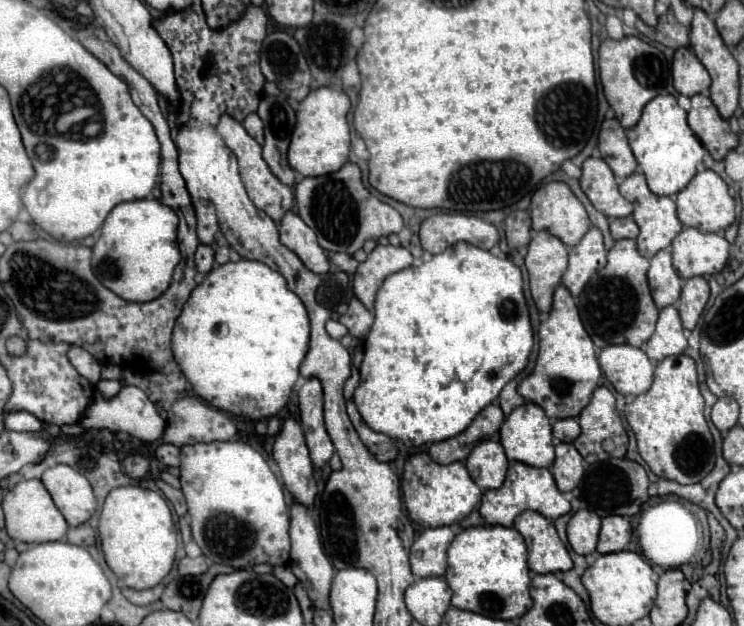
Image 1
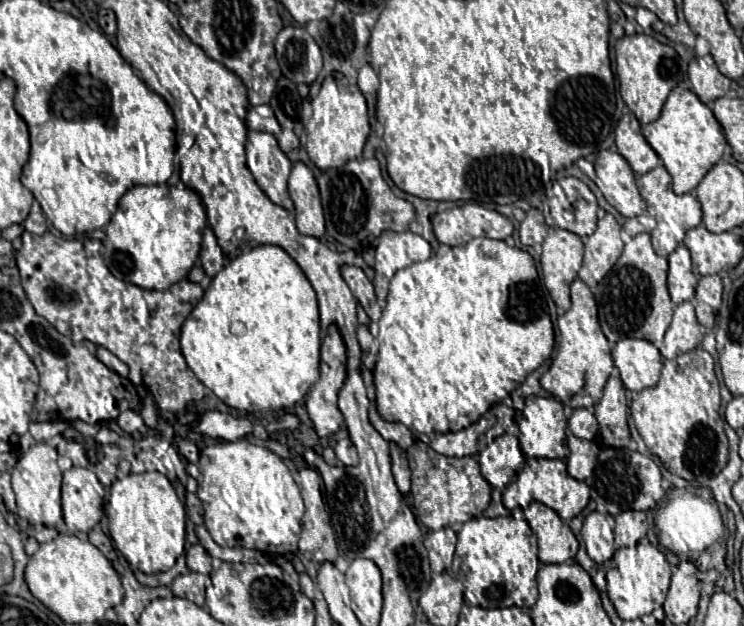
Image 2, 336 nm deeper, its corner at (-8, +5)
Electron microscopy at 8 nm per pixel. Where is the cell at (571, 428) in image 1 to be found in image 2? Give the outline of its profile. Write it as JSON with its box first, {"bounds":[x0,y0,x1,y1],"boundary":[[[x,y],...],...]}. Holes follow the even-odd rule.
{"bounds":[568,409,598,439],"boundary":[[[576,409],[568,419],[568,427],[572,435],[580,439],[594,439],[594,435],[598,433],[598,421],[588,409]]]}

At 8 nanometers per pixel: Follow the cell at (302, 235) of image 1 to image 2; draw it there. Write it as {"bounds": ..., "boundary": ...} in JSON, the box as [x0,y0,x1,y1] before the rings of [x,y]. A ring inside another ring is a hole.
{"bounds":[288,161,324,237],"boundary":[[[302,161],[294,163],[288,177],[288,191],[296,207],[296,225],[300,233],[322,237],[324,235],[324,213],[316,179],[308,165]]]}

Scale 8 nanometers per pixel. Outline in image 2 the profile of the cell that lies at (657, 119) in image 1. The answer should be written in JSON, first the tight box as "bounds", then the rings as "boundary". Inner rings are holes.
{"bounds":[642,89,726,193],"boundary":[[[672,89],[668,95],[660,119],[654,123],[648,123],[642,127],[646,141],[652,145],[652,149],[662,159],[664,167],[672,175],[674,193],[692,193],[702,177],[722,159],[722,153],[726,149],[726,137],[722,131],[722,125],[714,117],[712,109],[704,105],[690,89]]]}

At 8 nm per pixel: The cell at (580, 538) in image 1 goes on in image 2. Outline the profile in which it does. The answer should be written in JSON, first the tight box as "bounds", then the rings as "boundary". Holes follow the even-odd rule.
{"bounds":[582,511,614,563],"boundary":[[[598,511],[590,513],[582,527],[582,539],[588,555],[596,563],[606,563],[614,555],[614,519]]]}

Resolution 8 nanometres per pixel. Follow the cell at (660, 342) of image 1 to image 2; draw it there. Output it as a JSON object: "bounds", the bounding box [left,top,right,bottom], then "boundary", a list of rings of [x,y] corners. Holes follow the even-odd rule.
{"bounds":[660,301,704,359],"boundary":[[[690,301],[680,303],[676,307],[674,319],[664,335],[660,353],[664,355],[664,359],[674,359],[680,353],[696,349],[702,343],[702,337],[704,337],[704,329],[696,319],[694,305]]]}

